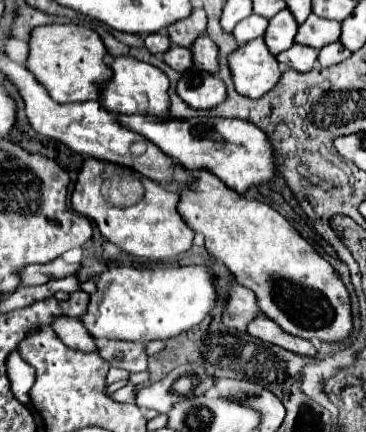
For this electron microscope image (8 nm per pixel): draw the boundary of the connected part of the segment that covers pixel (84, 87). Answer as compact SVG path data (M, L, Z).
M51 24L51 26L37 26L31 32L31 50L27 58L27 66L31 74L43 84L49 96L55 102L69 104L69 102L85 102L85 100L99 100L103 84L107 84L113 76L109 64L105 64L107 48L101 36L77 24Z

